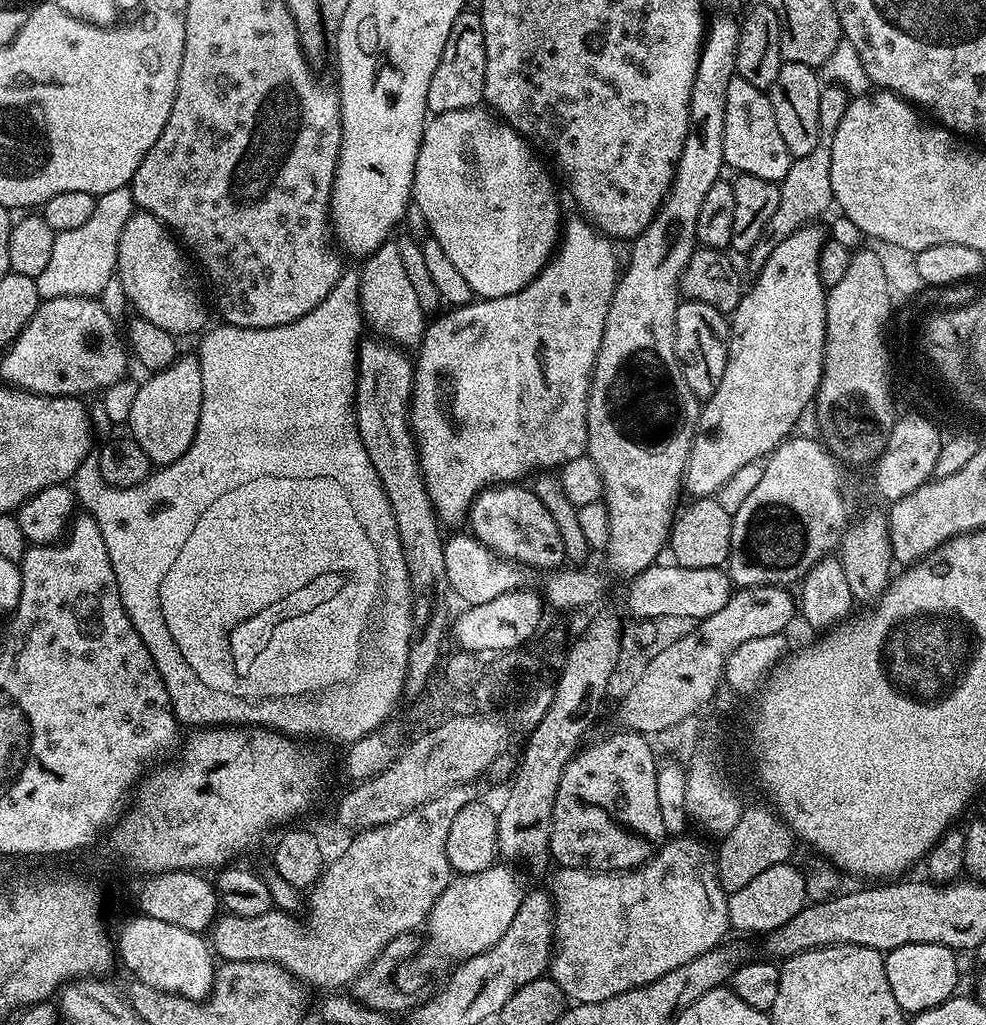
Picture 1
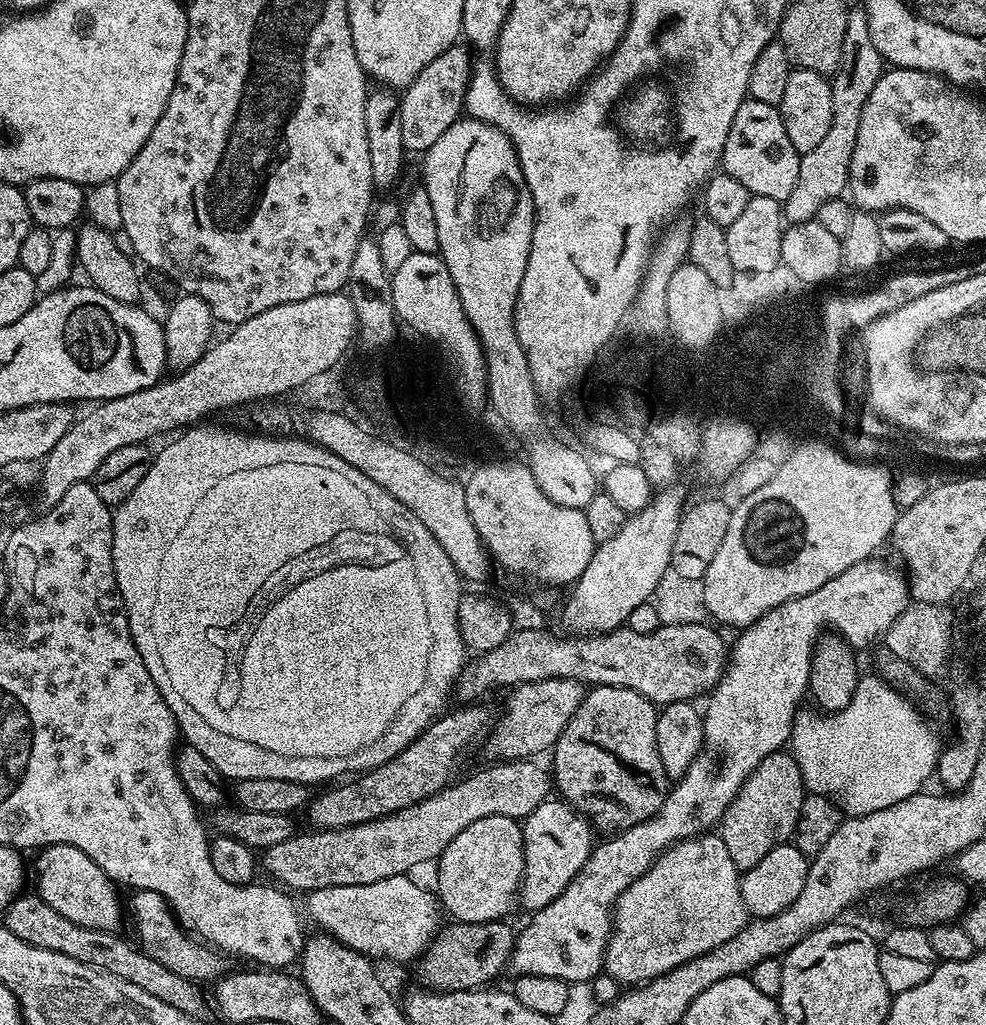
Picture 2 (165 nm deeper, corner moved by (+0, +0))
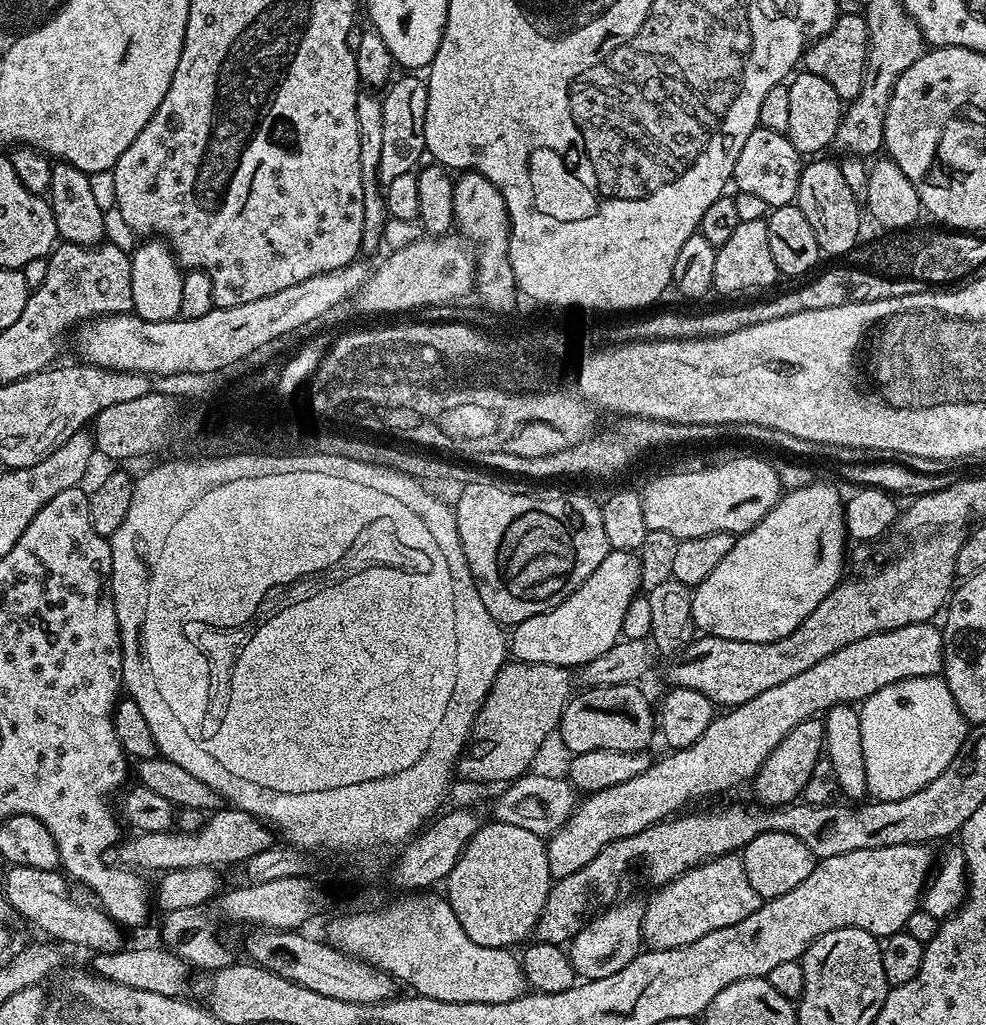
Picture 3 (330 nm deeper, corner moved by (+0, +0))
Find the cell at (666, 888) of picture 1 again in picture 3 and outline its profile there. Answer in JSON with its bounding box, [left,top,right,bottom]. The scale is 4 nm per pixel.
[644,854,762,949]

